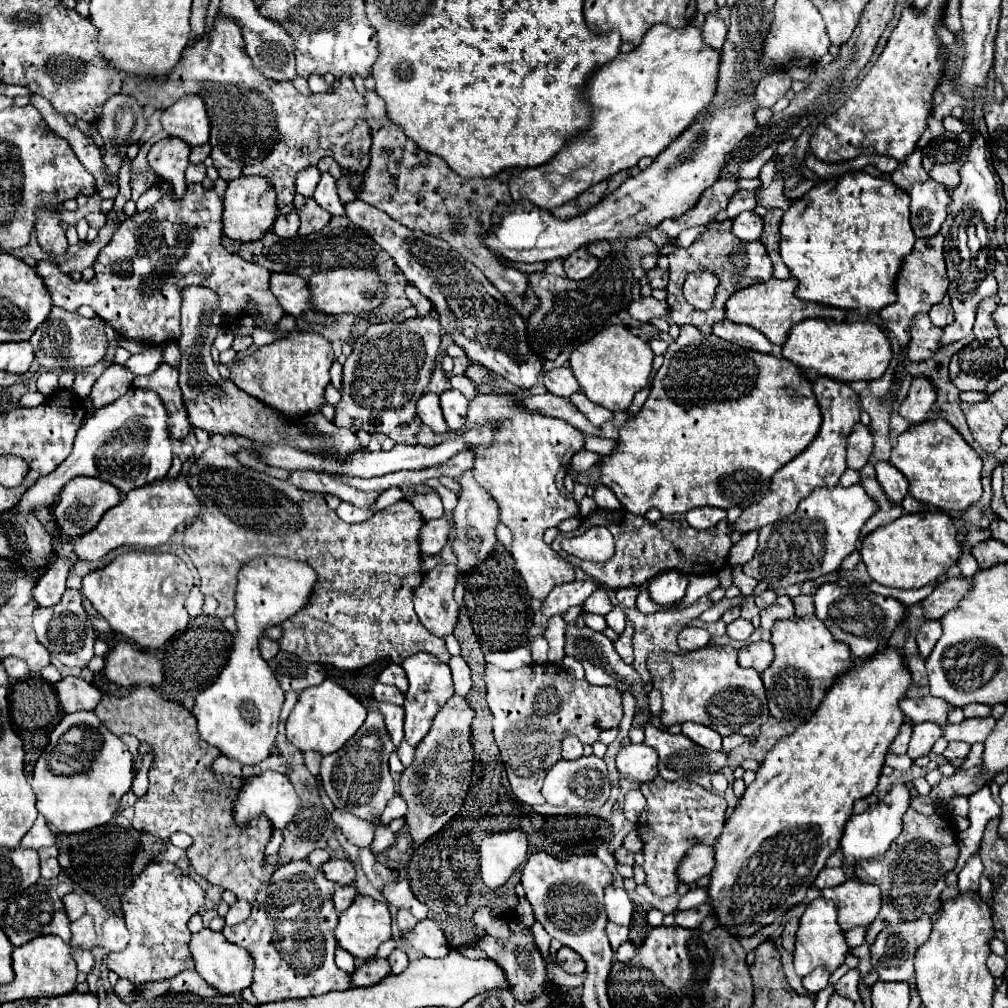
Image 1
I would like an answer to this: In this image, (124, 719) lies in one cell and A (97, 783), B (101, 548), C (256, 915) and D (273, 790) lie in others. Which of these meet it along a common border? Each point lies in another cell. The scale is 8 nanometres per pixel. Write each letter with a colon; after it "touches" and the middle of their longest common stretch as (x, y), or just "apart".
A: touches (104, 725)
B: apart
C: touches (261, 884)
D: touches (253, 816)

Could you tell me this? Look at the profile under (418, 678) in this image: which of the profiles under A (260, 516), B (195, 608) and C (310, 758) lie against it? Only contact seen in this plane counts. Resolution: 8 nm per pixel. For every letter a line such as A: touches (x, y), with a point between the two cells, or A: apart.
A: touches (427, 653)
B: apart
C: apart

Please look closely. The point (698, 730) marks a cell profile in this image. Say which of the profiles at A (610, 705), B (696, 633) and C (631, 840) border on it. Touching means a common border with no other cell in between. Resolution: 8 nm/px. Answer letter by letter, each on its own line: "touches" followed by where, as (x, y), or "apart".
A: apart
B: apart
C: apart

